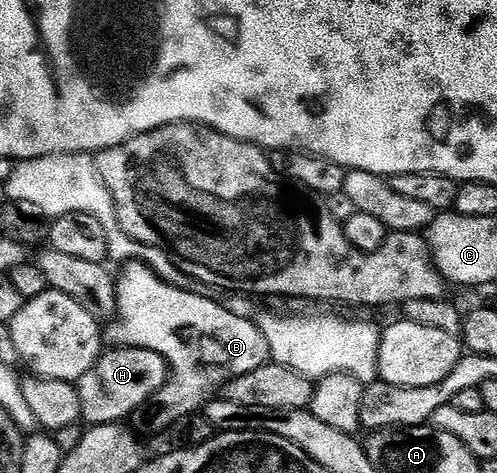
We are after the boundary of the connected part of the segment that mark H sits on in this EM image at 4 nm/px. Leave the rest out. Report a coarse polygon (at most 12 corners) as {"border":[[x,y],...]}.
{"border":[[105,349],[79,380],[89,427],[123,423],[170,380],[158,352]]}

